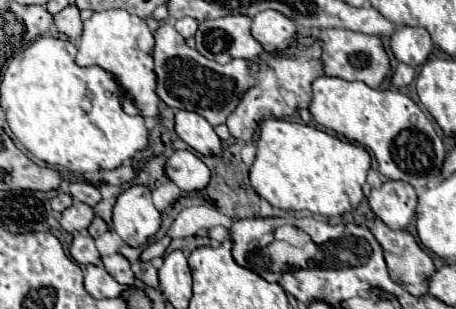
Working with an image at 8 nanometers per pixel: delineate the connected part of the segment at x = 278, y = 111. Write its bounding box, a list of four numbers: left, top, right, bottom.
[227,44,321,142]

